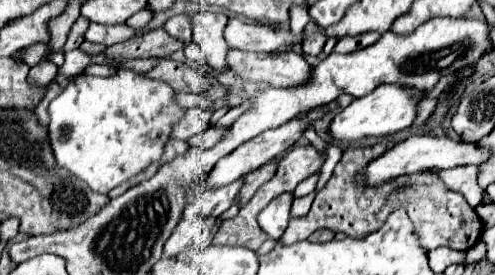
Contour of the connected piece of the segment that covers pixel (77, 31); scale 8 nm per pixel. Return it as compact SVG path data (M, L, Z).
M79 16L77 18L77 22L73 24L73 28L71 28L71 32L69 32L69 36L67 36L67 44L65 44L65 52L69 52L69 50L75 50L75 48L79 48L81 46L81 42L85 40L83 36L85 36L85 32L87 32L87 26L89 26L89 20L87 18L83 18L83 16Z

